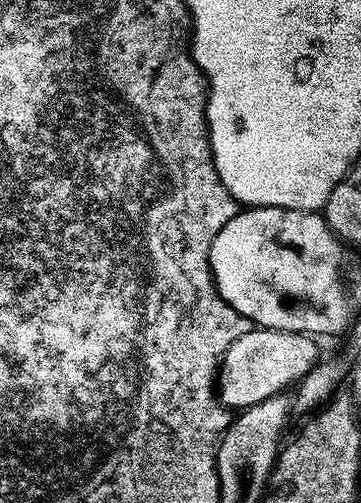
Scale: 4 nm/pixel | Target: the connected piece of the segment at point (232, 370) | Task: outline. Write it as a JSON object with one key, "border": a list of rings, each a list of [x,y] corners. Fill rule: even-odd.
{"border":[[[251,328],[233,338],[222,360],[218,398],[229,409],[243,409],[269,399],[285,390],[292,381],[299,382],[319,360],[317,340],[303,332]]]}

